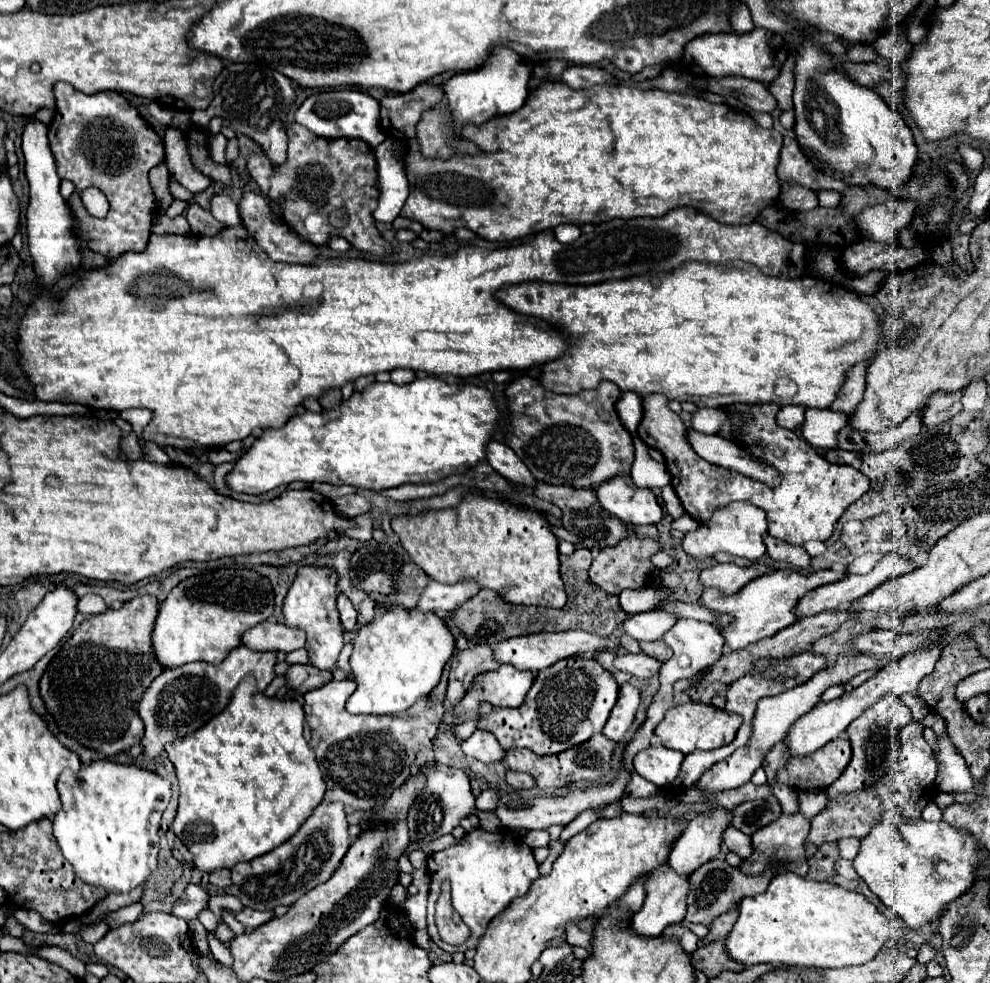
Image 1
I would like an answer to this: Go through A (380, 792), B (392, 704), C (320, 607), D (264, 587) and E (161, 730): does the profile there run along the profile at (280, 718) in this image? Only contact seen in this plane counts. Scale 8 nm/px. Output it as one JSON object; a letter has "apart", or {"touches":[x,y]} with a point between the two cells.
{"A":{"touches":[319,769]},"B":"apart","C":"apart","D":"apart","E":{"touches":[221,710]}}

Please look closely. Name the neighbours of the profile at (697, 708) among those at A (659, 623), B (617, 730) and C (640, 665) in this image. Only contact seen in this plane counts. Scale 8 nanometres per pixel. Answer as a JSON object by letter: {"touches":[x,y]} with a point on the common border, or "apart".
{"A":"apart","B":"apart","C":"apart"}

